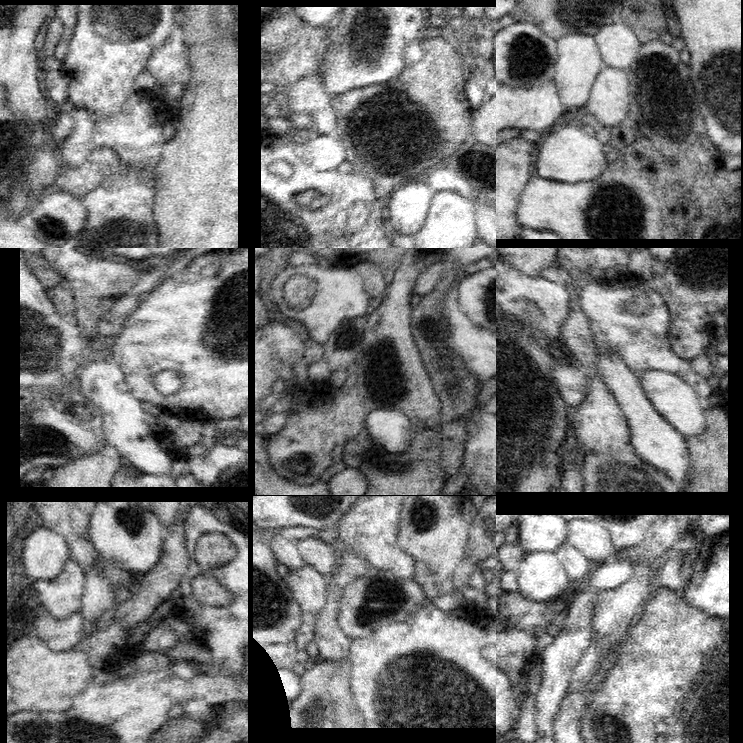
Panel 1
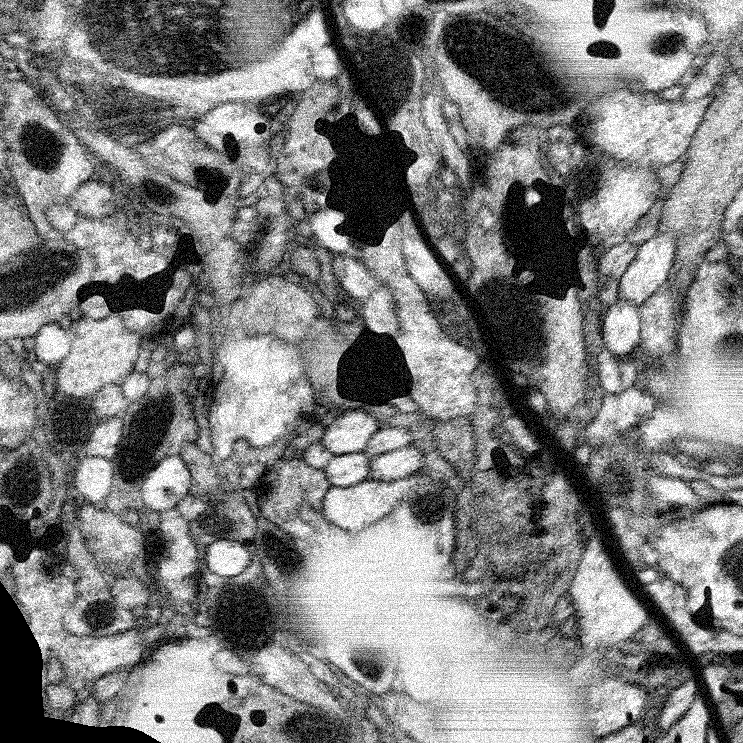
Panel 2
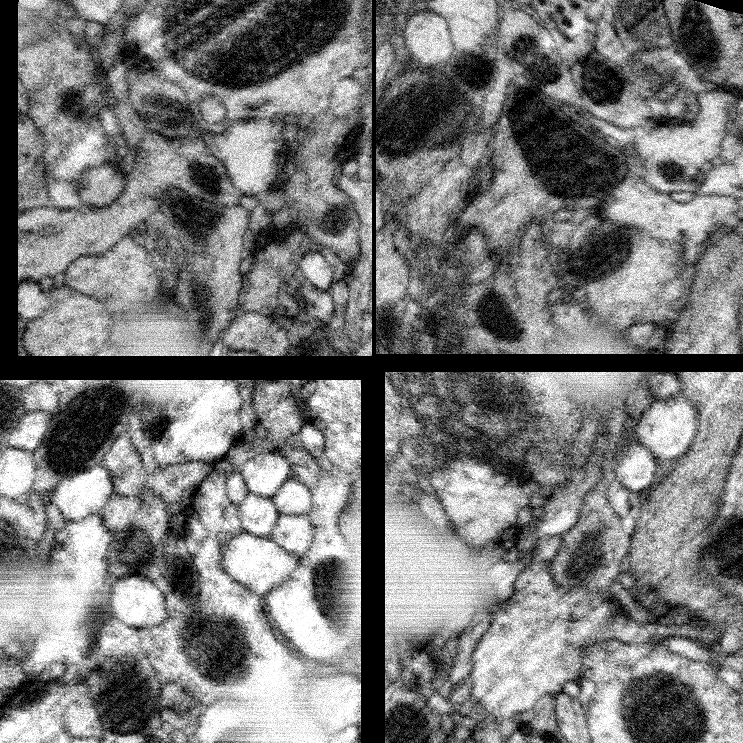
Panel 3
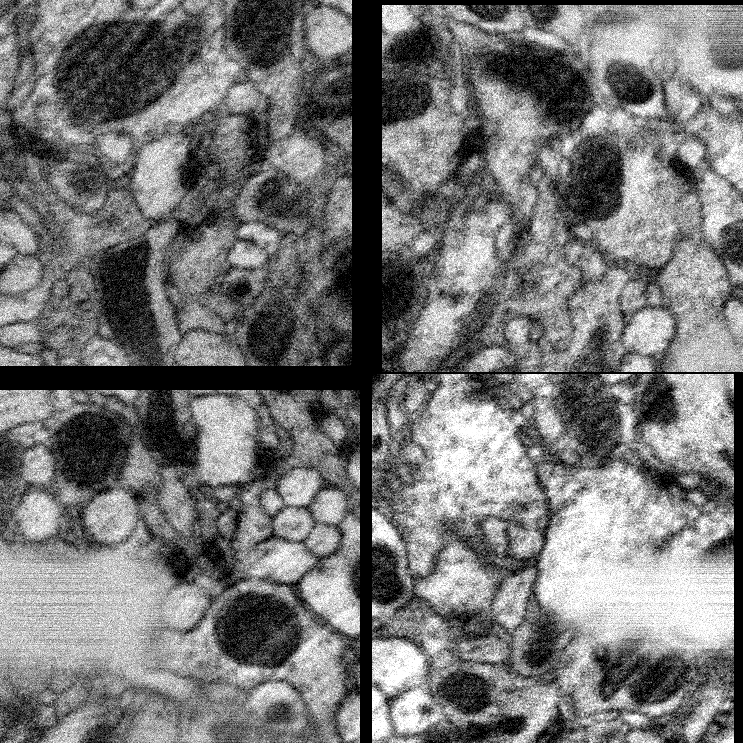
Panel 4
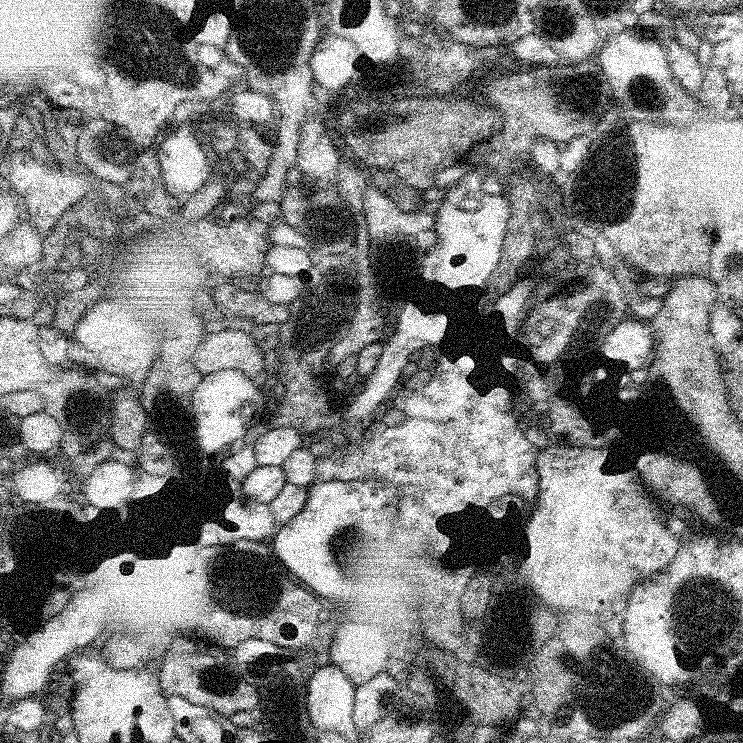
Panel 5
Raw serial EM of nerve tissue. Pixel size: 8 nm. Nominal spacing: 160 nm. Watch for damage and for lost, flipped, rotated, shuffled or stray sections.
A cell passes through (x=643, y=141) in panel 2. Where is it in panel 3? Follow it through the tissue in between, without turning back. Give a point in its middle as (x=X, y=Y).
(x=692, y=223)

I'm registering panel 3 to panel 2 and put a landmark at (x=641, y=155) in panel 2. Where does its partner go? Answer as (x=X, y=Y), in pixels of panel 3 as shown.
(x=646, y=251)

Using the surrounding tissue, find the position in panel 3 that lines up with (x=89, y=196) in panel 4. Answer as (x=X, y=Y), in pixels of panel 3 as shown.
(x=183, y=138)

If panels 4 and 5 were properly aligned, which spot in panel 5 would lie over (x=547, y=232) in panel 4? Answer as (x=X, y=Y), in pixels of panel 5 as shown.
(x=542, y=232)

